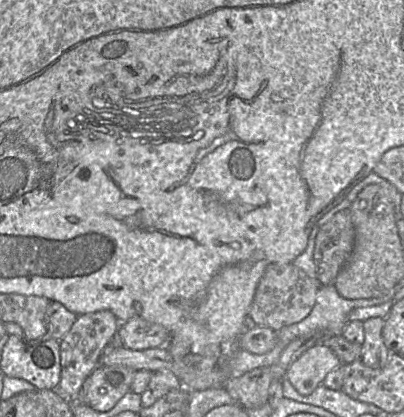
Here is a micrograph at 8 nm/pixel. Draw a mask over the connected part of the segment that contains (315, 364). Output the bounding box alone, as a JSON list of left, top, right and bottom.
[285,343,342,395]

